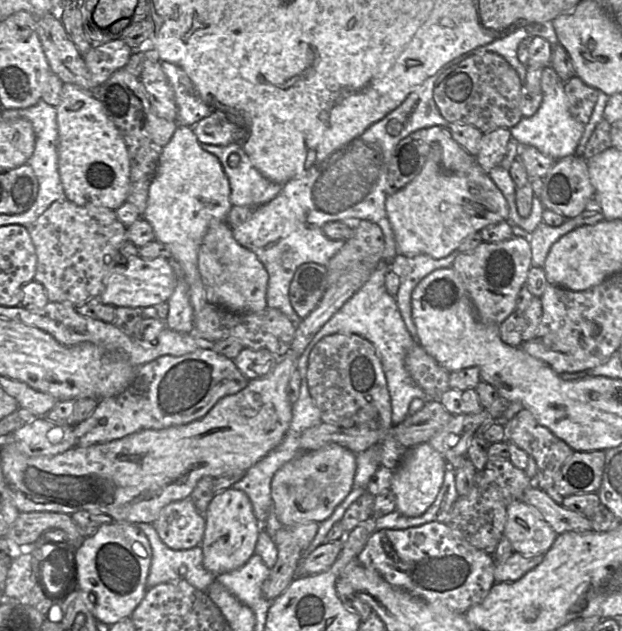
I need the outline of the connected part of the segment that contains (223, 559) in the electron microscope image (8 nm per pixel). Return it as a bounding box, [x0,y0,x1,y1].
[201,488,262,575]

